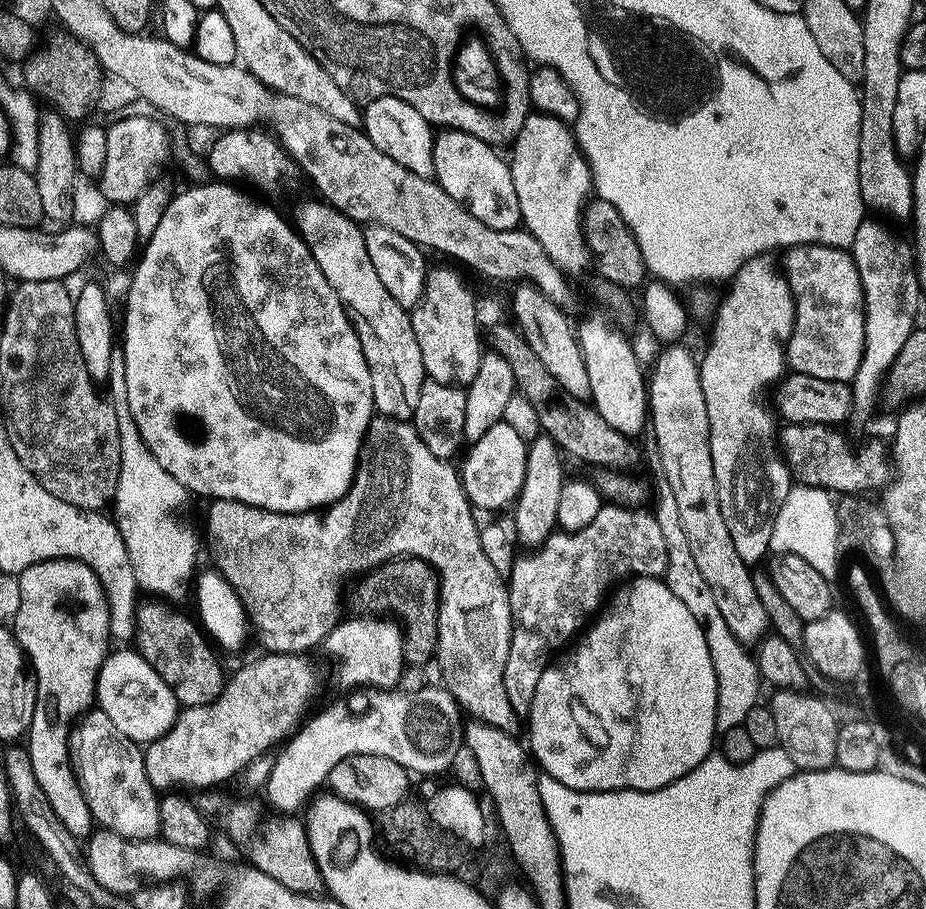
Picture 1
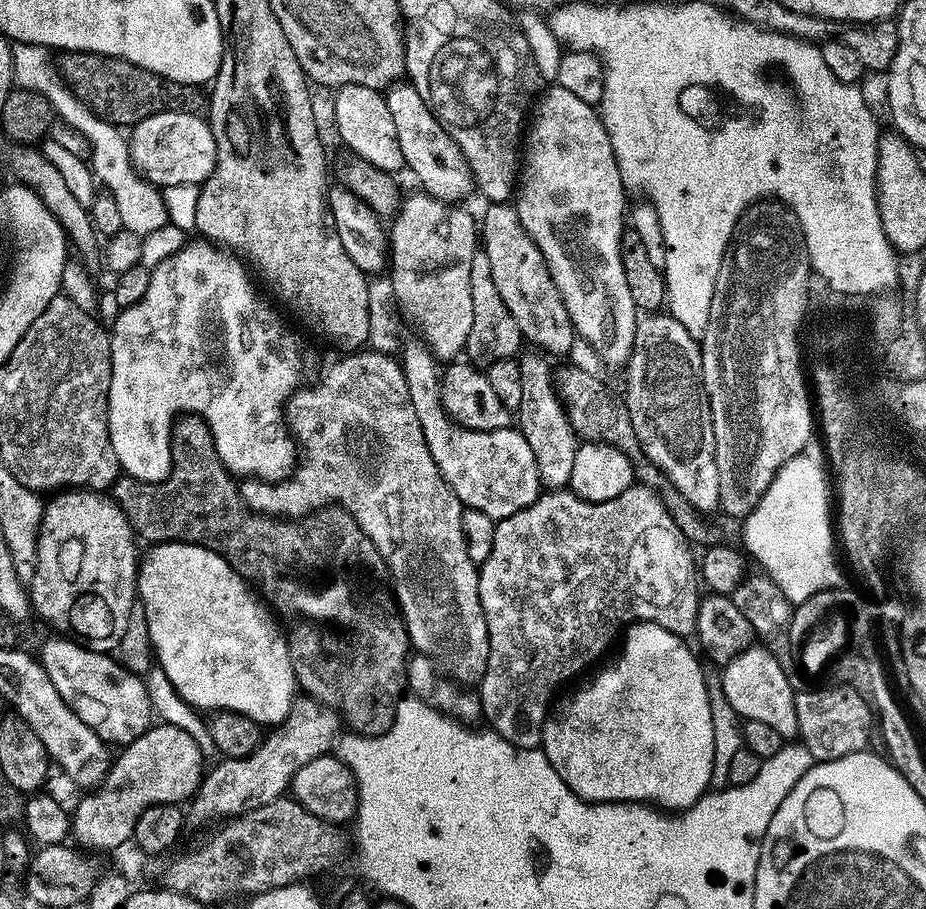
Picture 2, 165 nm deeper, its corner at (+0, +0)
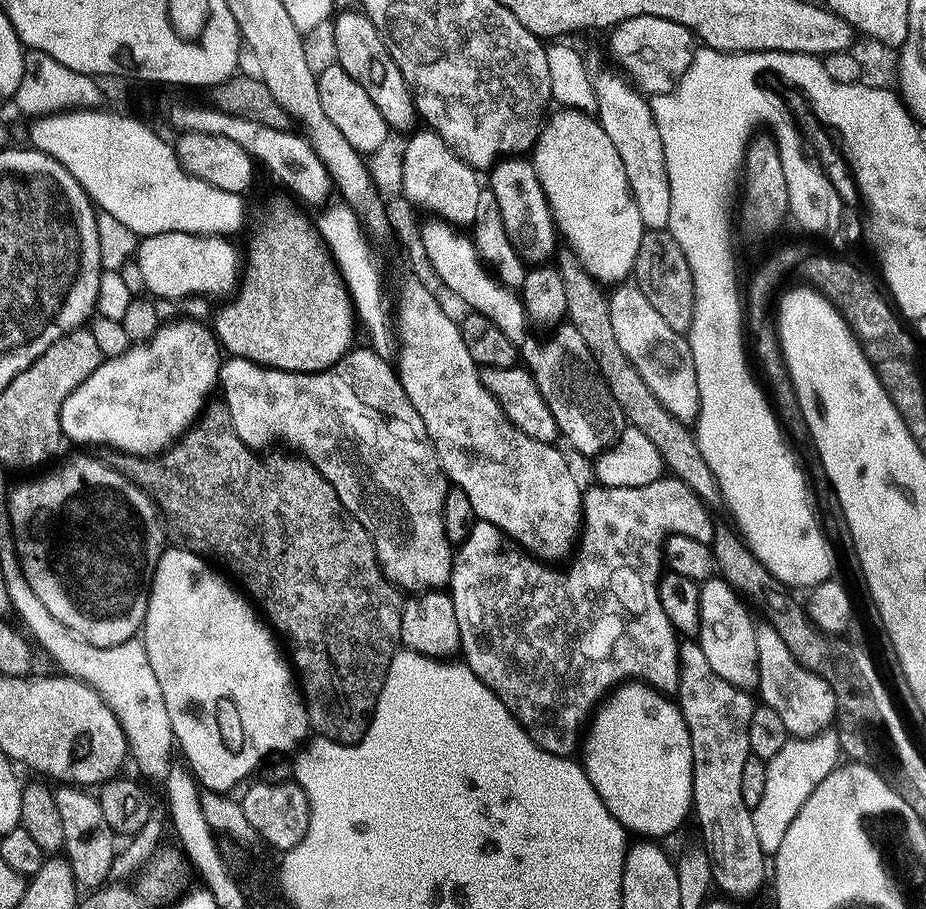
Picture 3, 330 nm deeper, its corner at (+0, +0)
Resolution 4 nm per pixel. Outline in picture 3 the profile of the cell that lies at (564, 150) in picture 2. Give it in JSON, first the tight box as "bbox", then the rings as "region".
{"bbox":[534,108,646,285],"region":[[[572,108],[553,111],[536,141],[534,163],[542,190],[552,207],[559,235],[563,239],[565,236],[572,247],[571,255],[582,262],[599,285],[623,285],[627,281],[624,279],[635,273],[638,250],[642,250],[646,229],[642,214],[638,214],[638,206],[634,206],[630,182],[626,182],[626,166],[622,166],[622,157],[618,155],[614,142],[610,142],[610,134],[602,130],[599,119],[587,112],[576,112]]]}

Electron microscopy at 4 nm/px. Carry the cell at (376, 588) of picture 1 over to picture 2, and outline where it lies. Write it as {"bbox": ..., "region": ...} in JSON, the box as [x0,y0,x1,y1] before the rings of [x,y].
{"bbox":[110,414,414,738],"region":[[[188,414],[177,419],[172,428],[172,473],[164,481],[160,484],[147,484],[141,480],[135,480],[133,476],[124,474],[121,475],[119,482],[112,487],[110,495],[123,508],[128,520],[132,523],[132,529],[136,531],[137,537],[141,541],[149,540],[149,545],[152,546],[158,544],[189,544],[190,546],[205,548],[221,556],[238,575],[248,581],[249,585],[266,601],[267,607],[282,621],[288,637],[288,649],[296,665],[296,679],[299,687],[303,691],[304,688],[308,691],[305,693],[309,697],[320,701],[327,708],[339,713],[343,723],[347,727],[349,724],[352,727],[349,729],[357,736],[369,738],[384,736],[392,729],[396,721],[396,711],[400,701],[405,693],[409,691],[408,665],[414,652],[412,639],[408,636],[408,627],[404,625],[404,618],[398,607],[398,601],[390,587],[388,563],[382,558],[378,546],[374,546],[374,542],[370,542],[368,535],[357,526],[356,520],[345,508],[324,506],[313,512],[311,516],[287,522],[274,516],[258,516],[255,512],[248,511],[240,499],[240,484],[220,461],[220,455],[216,453],[216,444],[211,440],[207,424],[204,423],[201,416],[195,414]]]}

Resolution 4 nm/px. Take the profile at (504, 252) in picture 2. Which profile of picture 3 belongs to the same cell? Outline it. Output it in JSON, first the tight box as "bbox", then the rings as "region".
{"bbox":[490,158,558,262],"region":[[[505,158],[491,169],[492,184],[490,190],[498,198],[498,207],[502,209],[502,222],[506,222],[506,234],[521,249],[525,257],[533,256],[536,262],[544,262],[547,256],[556,252],[558,229],[552,216],[552,207],[548,204],[542,190],[542,182],[536,173],[536,165],[528,158]]]}

